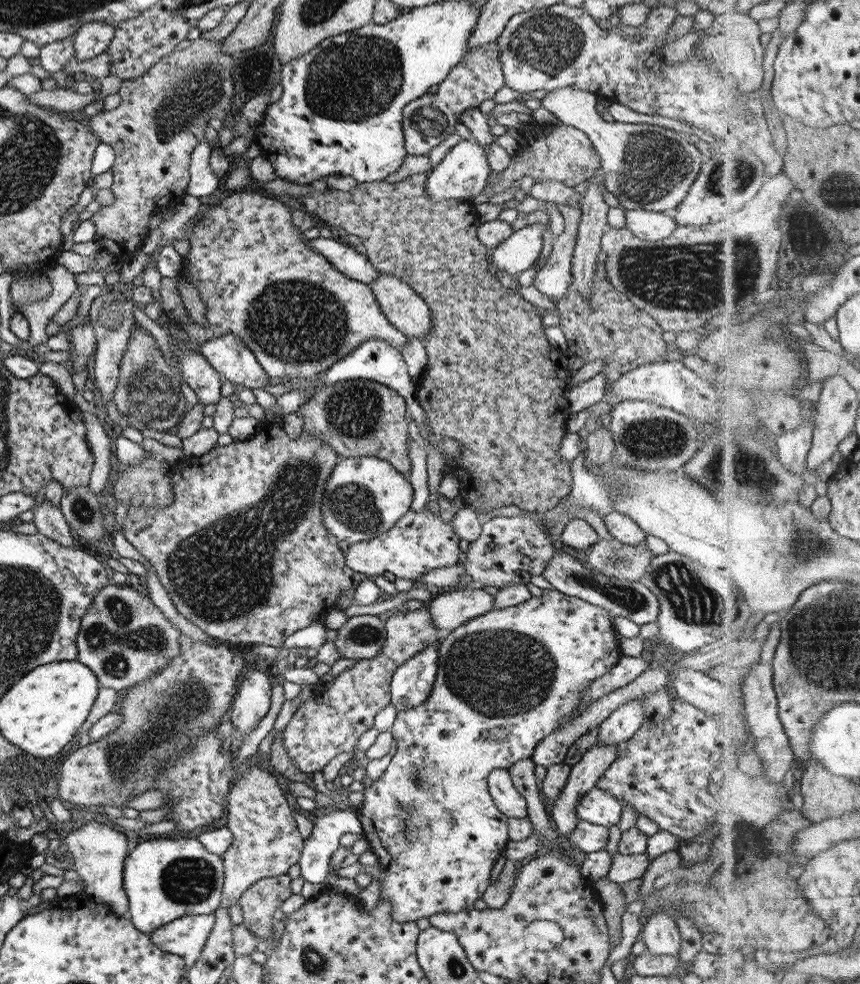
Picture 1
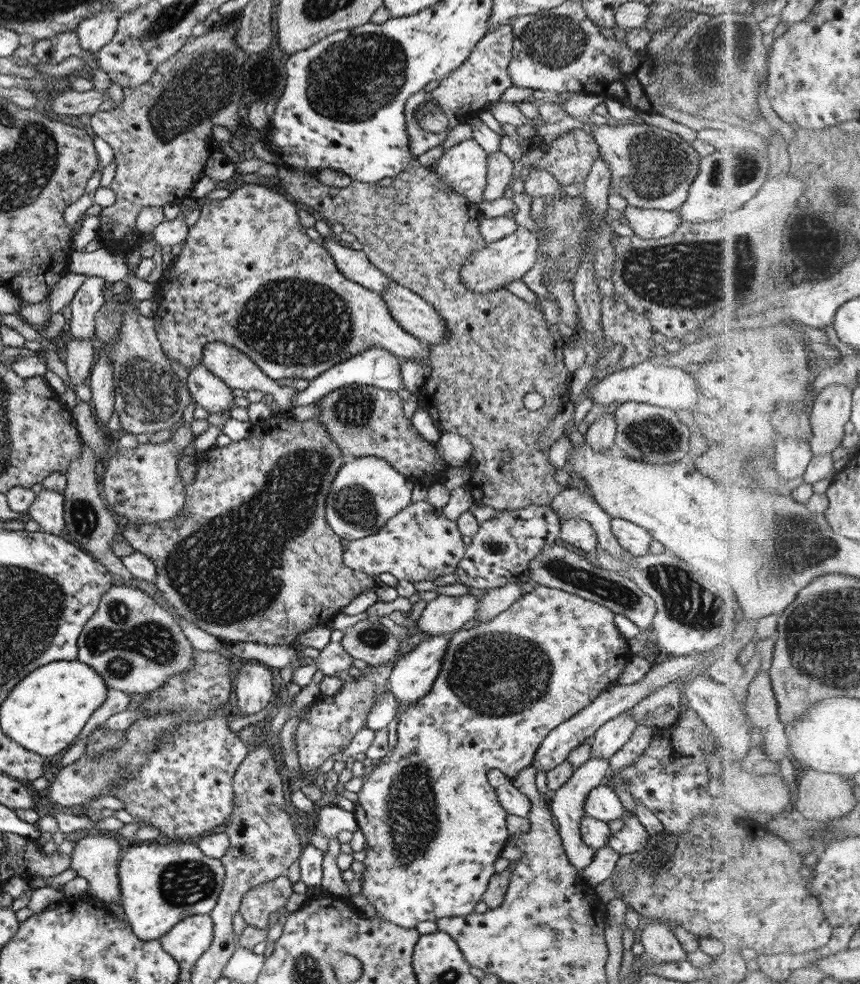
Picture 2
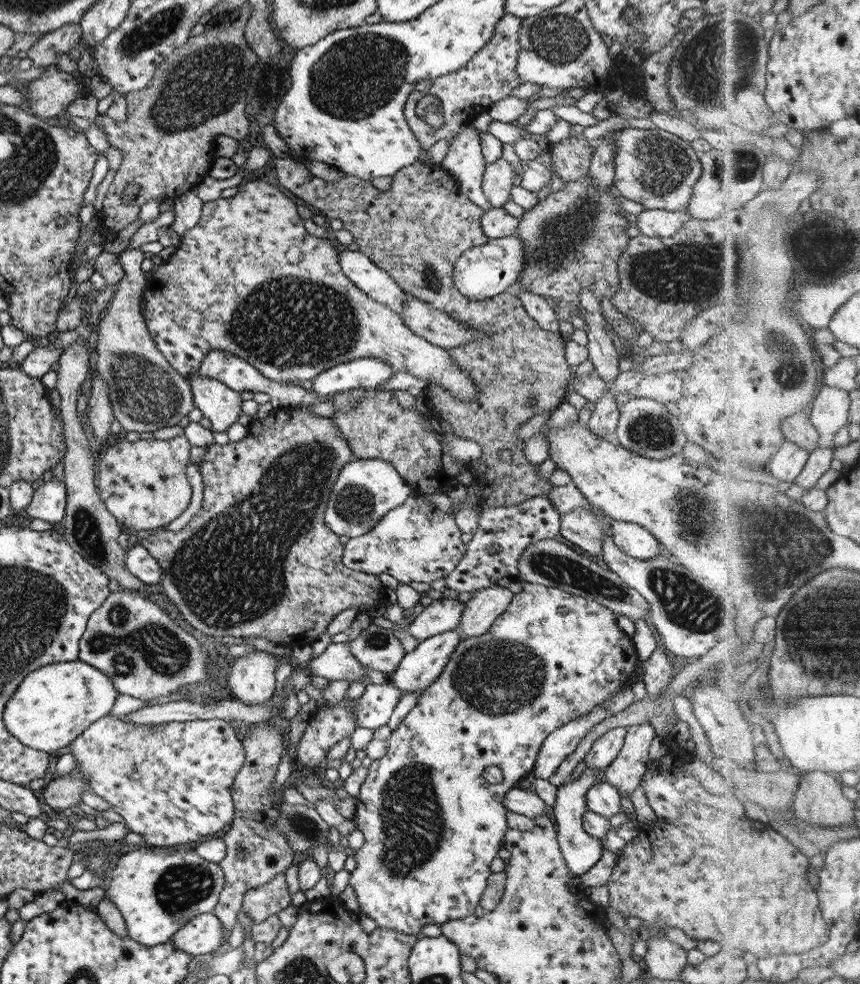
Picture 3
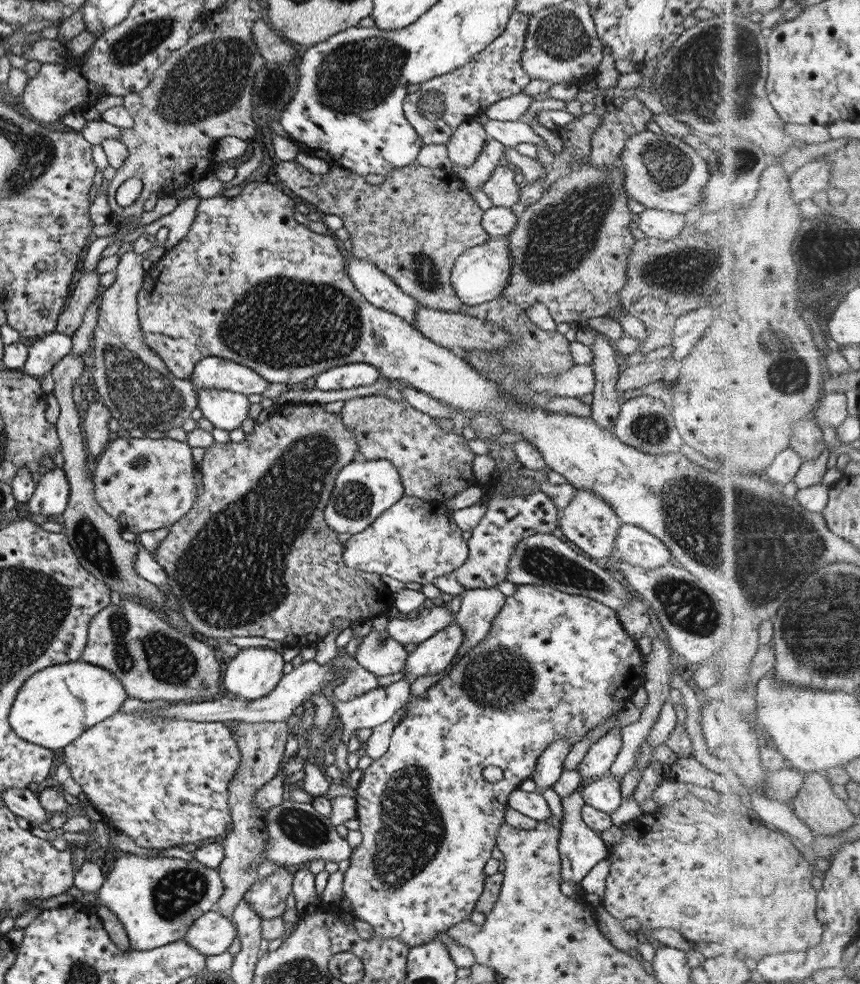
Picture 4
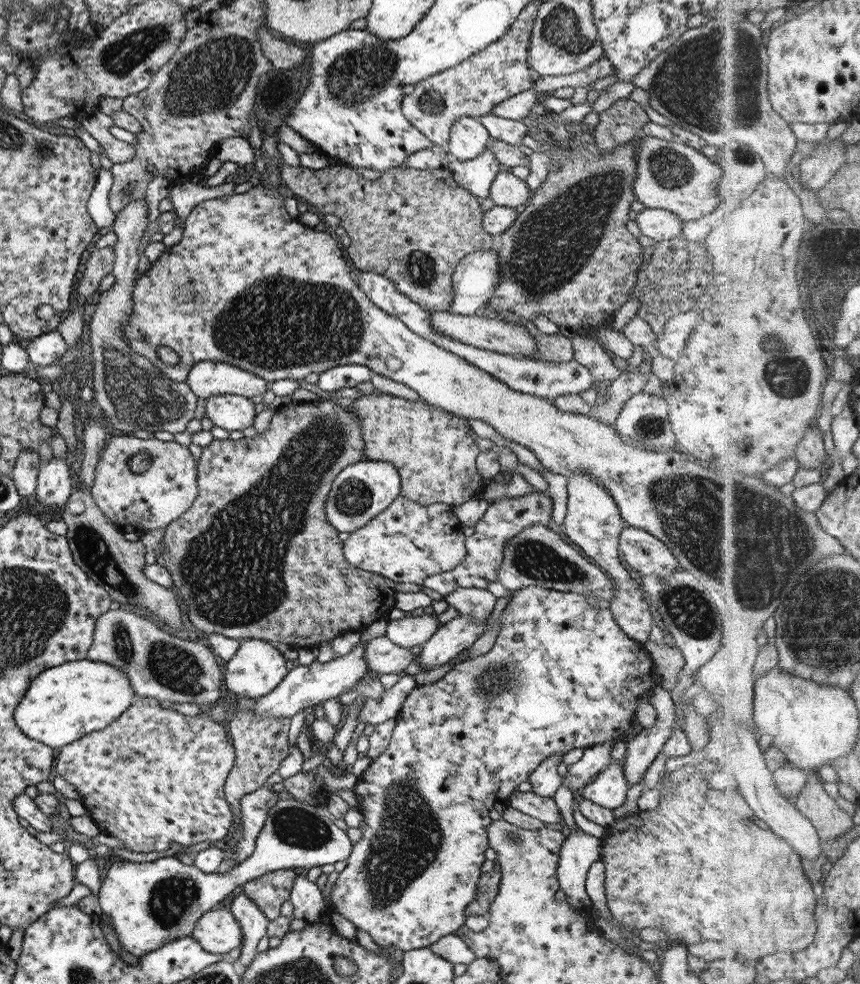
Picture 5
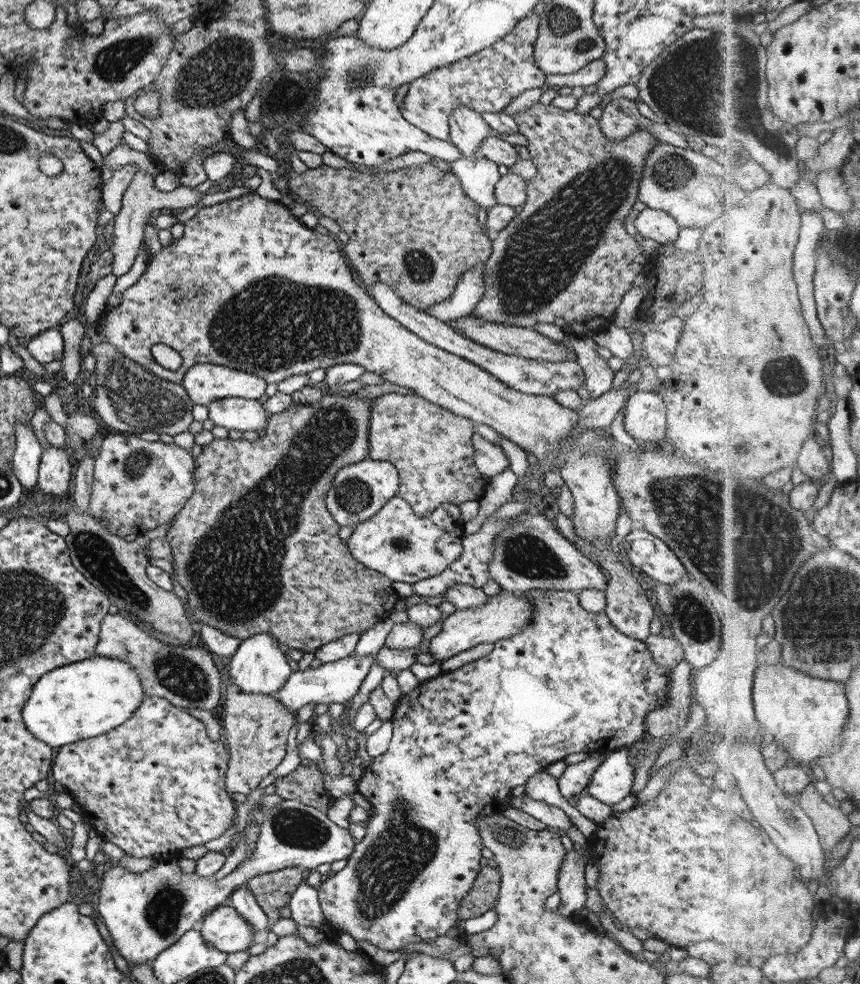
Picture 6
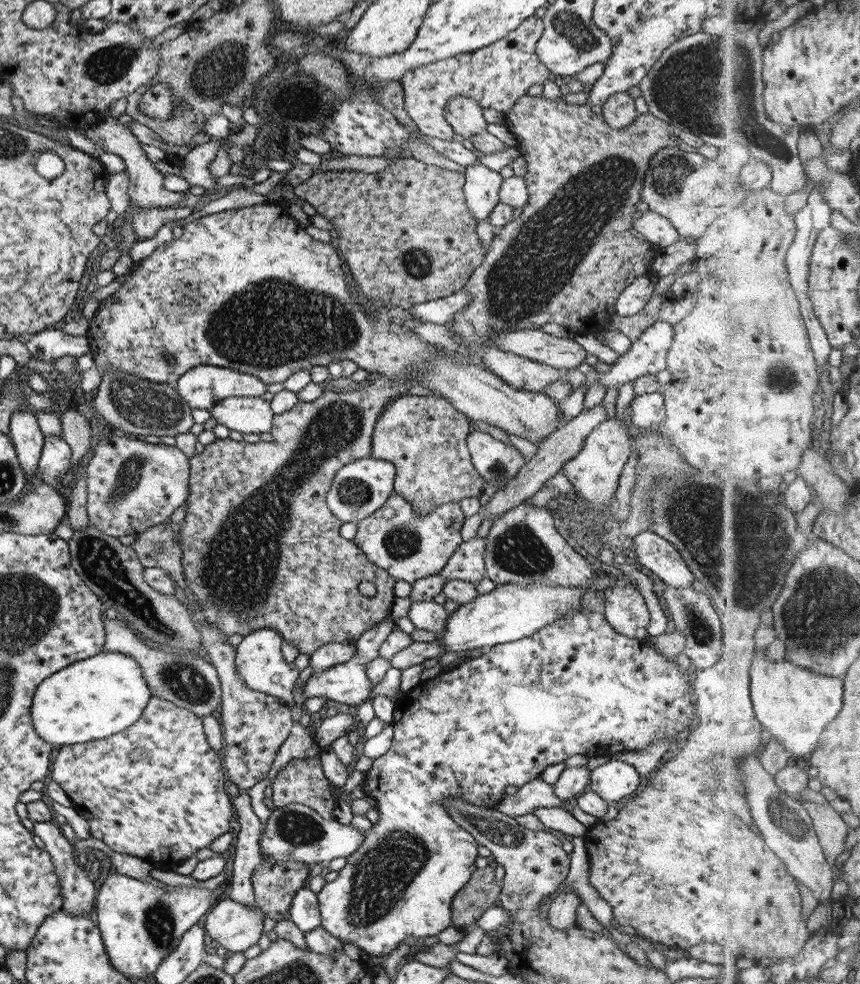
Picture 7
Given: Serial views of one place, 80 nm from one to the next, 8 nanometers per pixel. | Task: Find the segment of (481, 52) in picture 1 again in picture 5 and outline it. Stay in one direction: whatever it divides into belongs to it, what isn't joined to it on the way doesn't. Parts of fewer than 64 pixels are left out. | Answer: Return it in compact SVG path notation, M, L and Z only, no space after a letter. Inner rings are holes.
M529 2L515 17L507 32L483 50L472 54L460 64L443 70L413 86L413 92L402 96L400 111L423 137L433 145L448 142L449 129L460 116L479 117L488 114L499 102L533 88L539 75L527 66L527 49L531 27L541 2Z

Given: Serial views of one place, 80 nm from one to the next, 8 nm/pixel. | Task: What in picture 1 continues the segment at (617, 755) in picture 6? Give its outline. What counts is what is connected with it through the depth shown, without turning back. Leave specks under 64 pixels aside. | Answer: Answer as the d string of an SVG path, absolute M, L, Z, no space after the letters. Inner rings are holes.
M593 787L583 793L574 804L574 813L579 821L590 822L605 828L617 824L622 804L604 790Z

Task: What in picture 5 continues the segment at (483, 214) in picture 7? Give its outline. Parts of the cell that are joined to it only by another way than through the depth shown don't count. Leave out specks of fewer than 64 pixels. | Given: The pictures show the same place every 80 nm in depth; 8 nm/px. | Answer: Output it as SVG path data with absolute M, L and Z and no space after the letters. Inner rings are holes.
M487 145L475 158L454 163L449 159L447 170L452 174L453 180L475 198L487 198L491 181L498 173L498 160Z

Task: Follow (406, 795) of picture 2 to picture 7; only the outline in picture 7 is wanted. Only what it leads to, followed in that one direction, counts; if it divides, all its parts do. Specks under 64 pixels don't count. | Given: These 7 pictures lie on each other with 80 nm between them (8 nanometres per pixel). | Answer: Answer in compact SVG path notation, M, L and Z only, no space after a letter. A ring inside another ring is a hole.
M588 610L569 612L565 618L555 620L553 624L543 626L535 634L524 636L485 649L478 657L457 665L446 672L440 672L426 681L420 682L408 692L401 693L394 704L392 719L388 722L392 728L392 739L387 752L372 760L372 767L363 773L361 786L366 796L370 796L376 804L377 821L367 825L365 840L349 856L343 868L338 871L334 880L326 882L316 893L320 926L331 936L337 937L342 944L350 942L361 952L368 954L387 955L395 950L405 938L422 939L435 936L452 924L452 900L471 878L476 869L474 862L477 855L477 842L463 827L451 822L442 802L446 798L460 798L481 808L496 808L505 795L505 786L523 786L526 782L540 776L546 766L563 762L574 754L591 756L615 755L615 752L640 751L651 743L661 739L680 738L695 722L696 714L692 698L691 676L693 671L681 671L675 661L663 658L647 640L632 639L617 634L610 628L602 613Z

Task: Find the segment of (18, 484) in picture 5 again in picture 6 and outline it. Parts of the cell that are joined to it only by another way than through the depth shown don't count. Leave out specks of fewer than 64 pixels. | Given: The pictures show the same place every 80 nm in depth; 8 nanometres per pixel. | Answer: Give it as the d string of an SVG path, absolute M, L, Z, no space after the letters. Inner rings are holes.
M18 422L15 430L15 448L11 460L12 472L24 488L23 492L26 493L36 484L38 464L43 450L29 424Z

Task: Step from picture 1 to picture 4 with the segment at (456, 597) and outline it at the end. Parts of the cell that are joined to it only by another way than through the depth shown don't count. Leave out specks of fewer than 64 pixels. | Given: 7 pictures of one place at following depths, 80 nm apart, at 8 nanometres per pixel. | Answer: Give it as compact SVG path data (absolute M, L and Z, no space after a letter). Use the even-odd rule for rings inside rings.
M428 603L413 620L388 619L385 630L394 641L402 645L418 645L454 622L453 614L444 605L434 606Z

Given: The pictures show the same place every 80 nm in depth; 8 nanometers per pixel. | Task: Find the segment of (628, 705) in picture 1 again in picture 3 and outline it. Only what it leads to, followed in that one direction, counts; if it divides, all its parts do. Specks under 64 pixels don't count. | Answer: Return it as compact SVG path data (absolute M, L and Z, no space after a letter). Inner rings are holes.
M627 727L607 729L593 741L590 749L584 756L585 766L601 772L617 756L622 747Z

